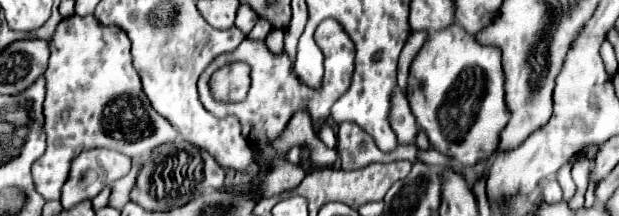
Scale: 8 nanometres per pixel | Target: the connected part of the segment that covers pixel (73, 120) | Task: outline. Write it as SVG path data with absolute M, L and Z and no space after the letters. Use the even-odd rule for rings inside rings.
M94 16L64 18L50 43L46 70L46 154L32 166L36 192L44 200L60 200L72 158L90 148L118 150L130 158L144 156L160 144L174 142L176 130L162 118L142 92L132 66L130 40L118 26L102 26ZM116 104L116 112L112 106Z

